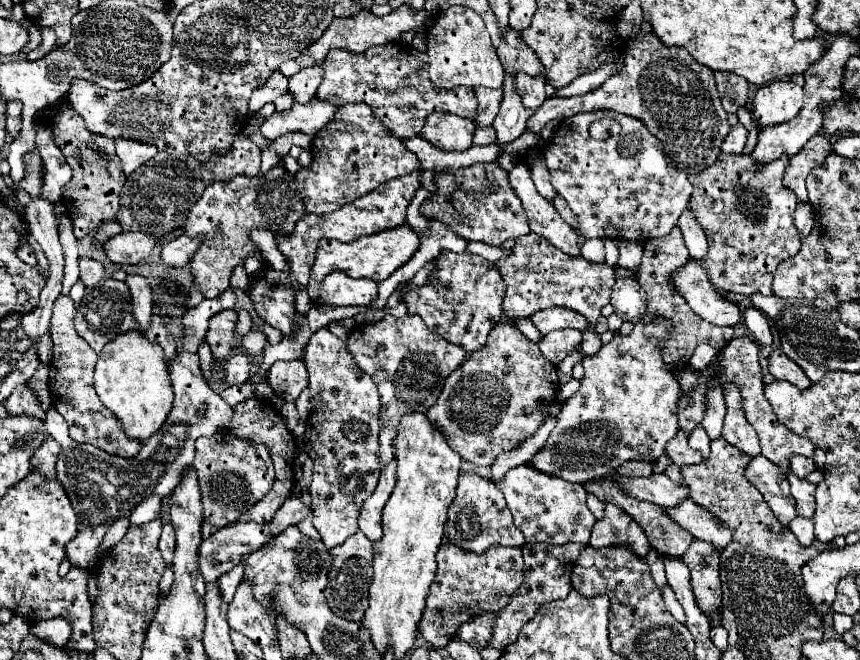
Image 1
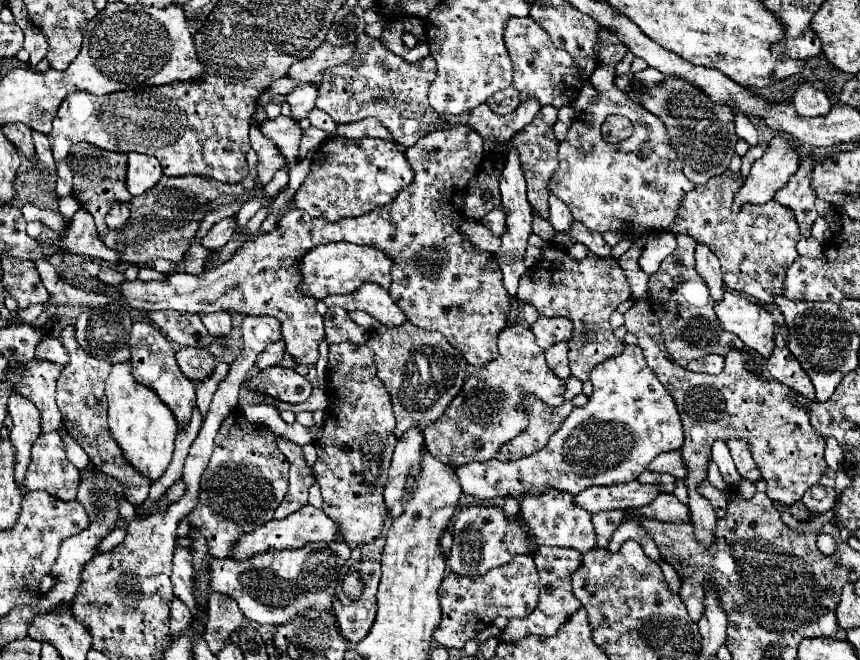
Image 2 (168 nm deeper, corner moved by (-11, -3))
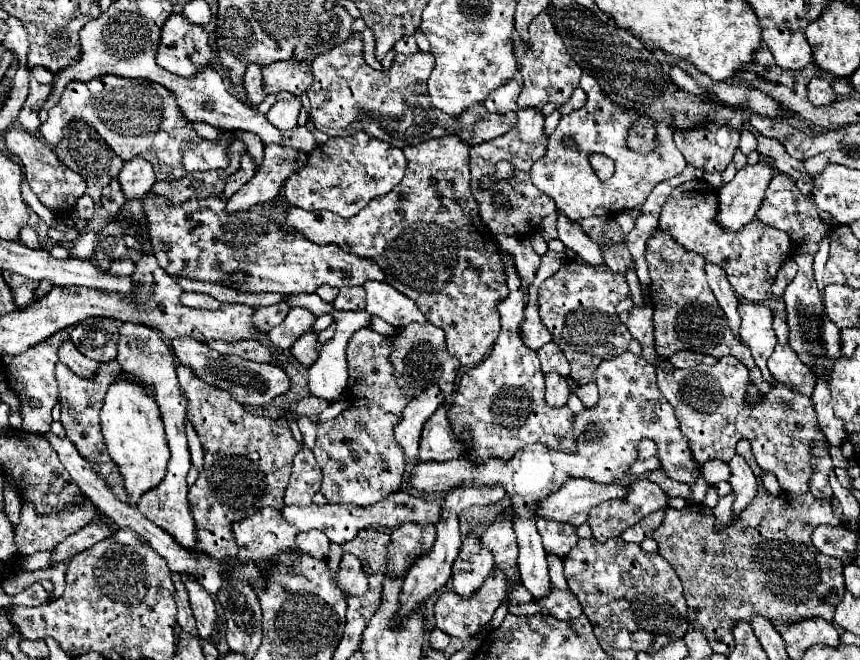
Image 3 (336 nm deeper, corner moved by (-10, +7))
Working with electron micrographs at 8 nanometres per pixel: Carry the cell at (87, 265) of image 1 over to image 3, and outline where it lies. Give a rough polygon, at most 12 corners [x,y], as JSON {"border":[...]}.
{"border":[[131,258],[111,264],[109,274],[131,276],[135,264]]}

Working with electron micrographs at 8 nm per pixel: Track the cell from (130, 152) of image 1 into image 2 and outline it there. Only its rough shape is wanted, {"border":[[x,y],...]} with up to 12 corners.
{"border":[[128,154],[126,184],[144,194],[162,176],[154,156]]}

